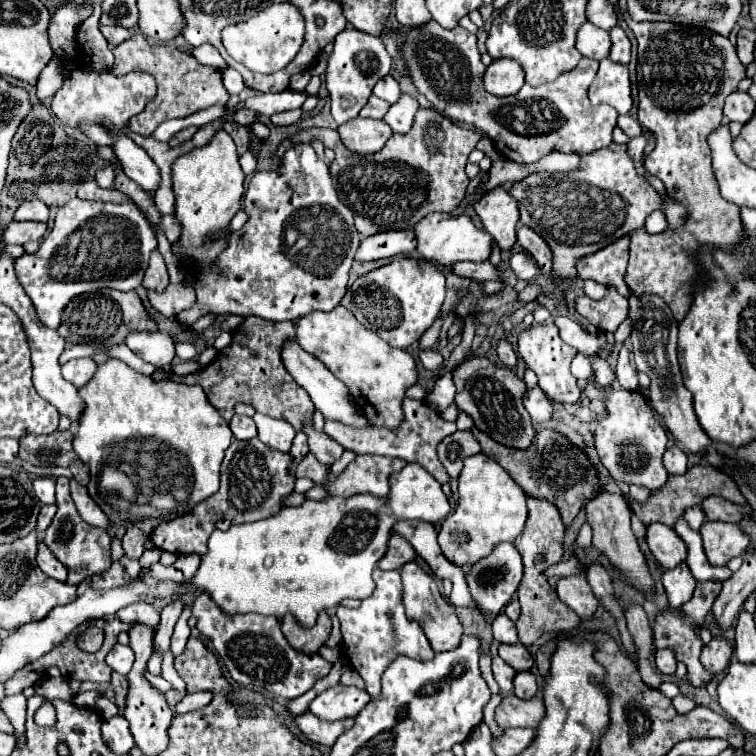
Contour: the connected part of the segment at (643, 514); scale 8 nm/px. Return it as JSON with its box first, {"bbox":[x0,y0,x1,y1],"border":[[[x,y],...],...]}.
{"bbox":[626,466,748,526],"border":[[[696,466],[696,468],[690,468],[686,474],[682,476],[668,476],[668,482],[664,484],[664,488],[660,488],[658,492],[652,492],[650,498],[646,502],[638,502],[634,498],[626,498],[630,510],[648,526],[652,522],[662,522],[662,524],[668,524],[668,526],[674,526],[674,520],[678,520],[678,516],[682,516],[682,512],[686,508],[692,508],[692,506],[698,506],[706,496],[724,496],[726,500],[730,502],[736,502],[736,504],[748,504],[748,500],[742,496],[742,492],[738,492],[738,484],[730,478],[730,476],[724,476],[722,470],[718,468],[708,468],[708,466]]]}

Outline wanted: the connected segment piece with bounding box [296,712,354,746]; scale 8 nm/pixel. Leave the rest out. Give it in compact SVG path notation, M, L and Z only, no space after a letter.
M304 712L296 718L296 724L306 734L308 740L324 746L332 746L340 734L344 734L348 728L354 726L354 720L338 720L338 722L326 722L318 720L316 716L310 716L310 712Z

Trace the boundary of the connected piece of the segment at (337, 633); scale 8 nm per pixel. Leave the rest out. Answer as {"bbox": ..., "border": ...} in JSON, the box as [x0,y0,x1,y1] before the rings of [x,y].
{"bbox":[326,615,342,648],"border":[[[336,615],[331,616],[331,621],[332,621],[332,629],[329,639],[326,642],[326,646],[330,648],[338,648],[342,642],[340,621]]]}

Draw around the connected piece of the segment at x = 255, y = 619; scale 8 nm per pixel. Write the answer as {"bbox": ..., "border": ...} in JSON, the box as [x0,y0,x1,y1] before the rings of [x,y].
{"bbox":[192,594,332,700],"border":[[[208,594],[196,596],[192,604],[192,616],[198,620],[196,630],[210,638],[222,664],[230,672],[230,678],[242,686],[264,688],[282,696],[286,700],[298,698],[308,692],[320,678],[328,676],[332,664],[326,662],[320,654],[302,654],[296,652],[280,632],[280,622],[274,616],[260,614],[240,614],[226,616]]]}

